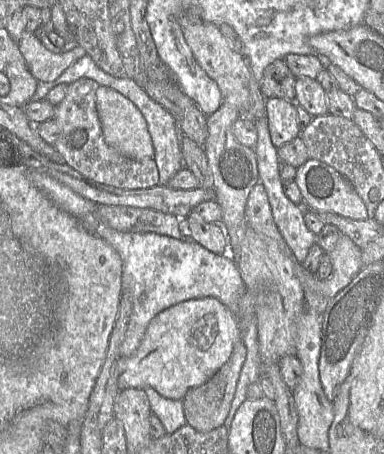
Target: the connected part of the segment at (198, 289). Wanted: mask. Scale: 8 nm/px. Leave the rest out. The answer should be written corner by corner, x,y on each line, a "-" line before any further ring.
34,171
31,181
56,205
78,218
87,230
105,240
120,255
123,264
122,292
128,293
133,302
126,334
120,345
121,357
129,357
135,353
149,323
156,315
179,303
213,297
237,316
242,330
242,341
246,348
246,359
224,423
224,426
230,429
236,411
248,399
248,386
254,382
258,383
262,371
254,296
250,291
247,292
246,285
231,256
215,254
190,239
176,239
152,232
133,233
114,230
95,219
94,212
98,205
95,202
78,195
69,187
42,172

